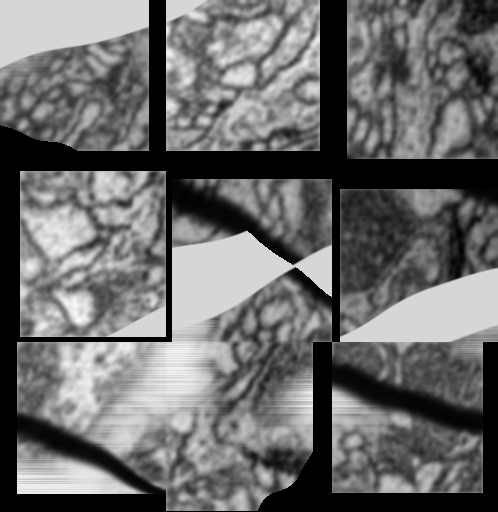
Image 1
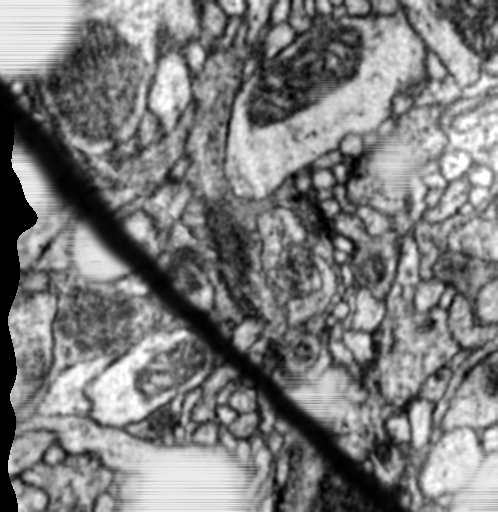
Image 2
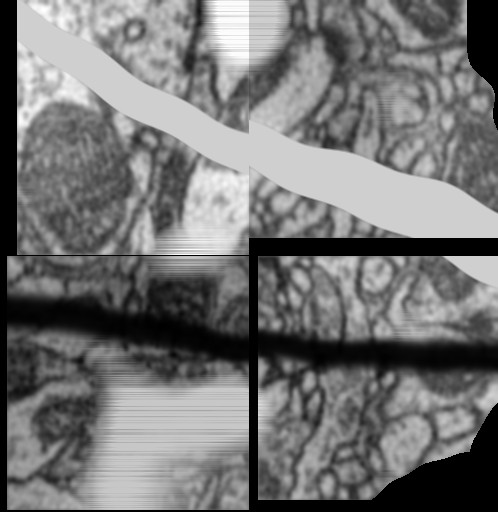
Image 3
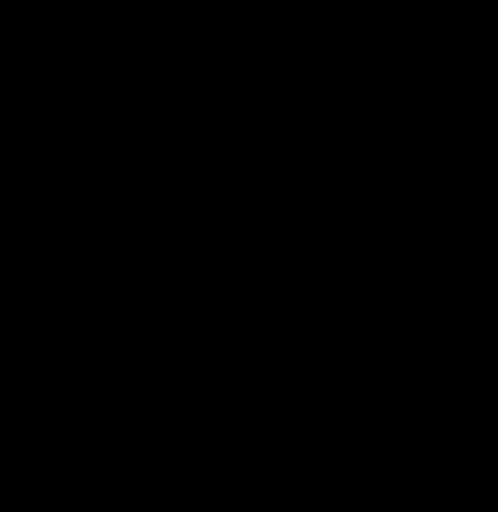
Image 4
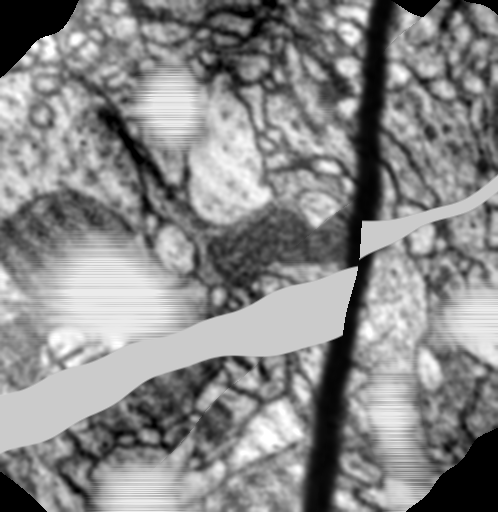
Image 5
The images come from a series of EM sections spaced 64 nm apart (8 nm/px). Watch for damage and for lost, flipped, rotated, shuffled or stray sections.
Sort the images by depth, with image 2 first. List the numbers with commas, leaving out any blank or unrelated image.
2, 3, 1, 5

